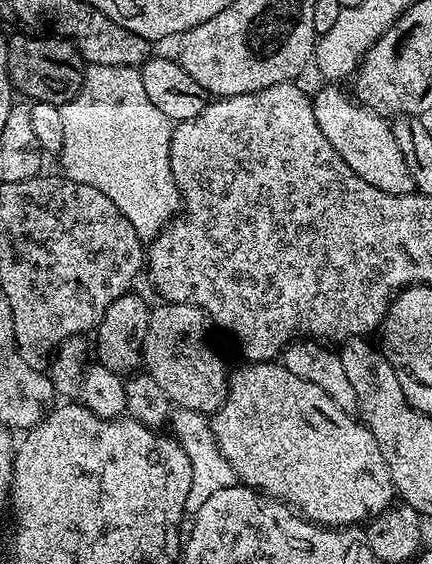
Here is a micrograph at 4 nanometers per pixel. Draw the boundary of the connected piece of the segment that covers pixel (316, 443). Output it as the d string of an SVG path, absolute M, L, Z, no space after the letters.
M247 362L244 365L244 368L239 368L236 372L234 369L230 373L227 396L224 398L221 407L210 417L209 423L211 425L211 433L221 450L221 454L229 462L229 466L233 466L236 477L246 487L254 488L256 492L264 496L272 496L275 500L279 500L283 504L294 508L303 519L324 528L359 526L374 517L380 516L383 511L392 507L393 501L397 496L395 483L389 474L389 466L385 462L385 454L381 454L381 446L377 446L377 438L373 438L371 429L367 427L366 423L360 422L358 419L355 421L356 417L352 413L340 410L333 402L333 398L329 398L329 394L325 394L325 390L321 390L321 386L297 378L297 374L293 374L289 369L284 368L282 363Z

